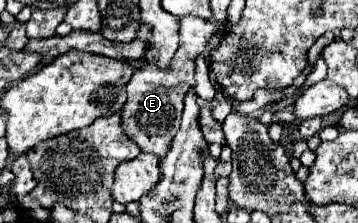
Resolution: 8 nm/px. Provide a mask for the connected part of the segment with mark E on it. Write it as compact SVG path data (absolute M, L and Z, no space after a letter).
M184 16L180 20L180 48L176 50L168 70L154 66L154 62L144 62L134 72L134 86L126 86L128 100L122 108L122 128L140 146L142 152L156 154L160 160L166 156L170 142L180 126L180 116L184 108L184 96L194 88L194 62L206 50L208 40L222 28L222 22L202 20L194 16Z

